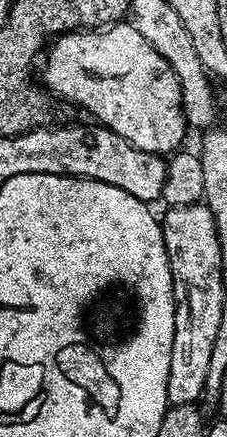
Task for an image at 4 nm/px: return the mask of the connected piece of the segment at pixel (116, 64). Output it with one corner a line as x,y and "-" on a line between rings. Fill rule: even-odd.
119,21
102,30
67,31
49,44
45,55
46,68
42,71
41,82
51,96
59,95
60,98
83,107
88,114
98,118
95,120
101,126
110,127
136,149
166,157
185,144
182,142
186,139
188,124
182,108
180,81
176,73
172,73
168,61
164,61
164,57
160,57
160,53
156,53
156,49
152,49
152,45
148,45
148,41
144,41
144,37
140,37
140,33
136,33
129,22

